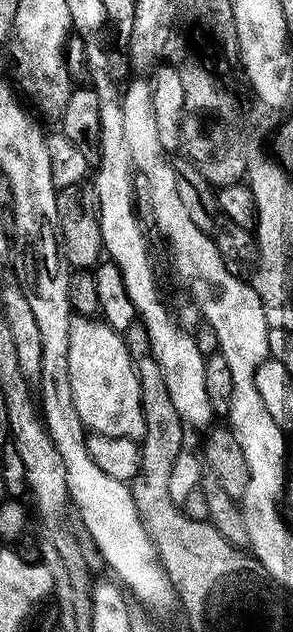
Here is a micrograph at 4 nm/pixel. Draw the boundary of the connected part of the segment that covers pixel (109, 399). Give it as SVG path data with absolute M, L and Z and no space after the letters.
M80 316L70 326L68 346L69 382L73 393L74 406L78 416L89 431L105 438L130 438L140 440L144 437L144 413L140 407L140 381L136 375L134 358L128 352L125 339L119 329L108 325L107 321L92 322L91 317Z

